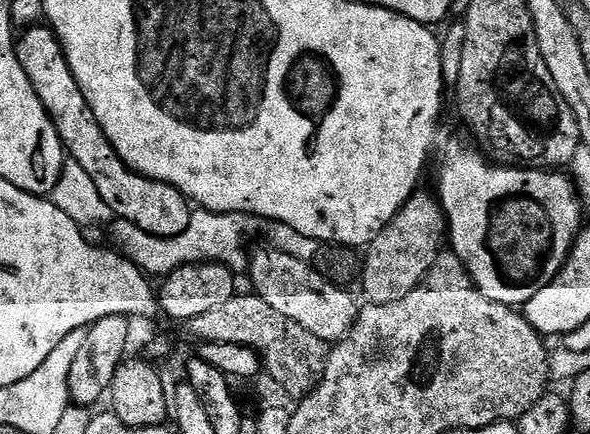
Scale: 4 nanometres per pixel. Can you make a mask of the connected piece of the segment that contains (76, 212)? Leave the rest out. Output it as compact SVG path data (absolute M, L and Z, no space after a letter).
M66 160L63 164L51 200L55 208L59 208L59 212L67 212L67 216L71 216L71 220L75 220L82 228L105 226L109 221L113 221L109 226L109 234L117 241L116 249L149 276L154 276L153 274L167 276L181 266L194 266L197 262L215 262L234 272L244 271L249 259L247 254L243 254L245 230L257 230L260 226L262 236L269 241L266 243L272 249L287 252L287 256L295 256L304 262L312 263L319 245L311 236L303 236L303 232L295 232L295 228L282 222L262 221L254 215L247 214L210 214L200 208L190 213L187 228L183 228L179 236L160 238L154 234L148 234L143 232L143 228L127 220L122 218L114 220L115 216L111 208L107 208L107 200L99 196L99 188L95 188L91 176L87 176L87 171L71 160Z

